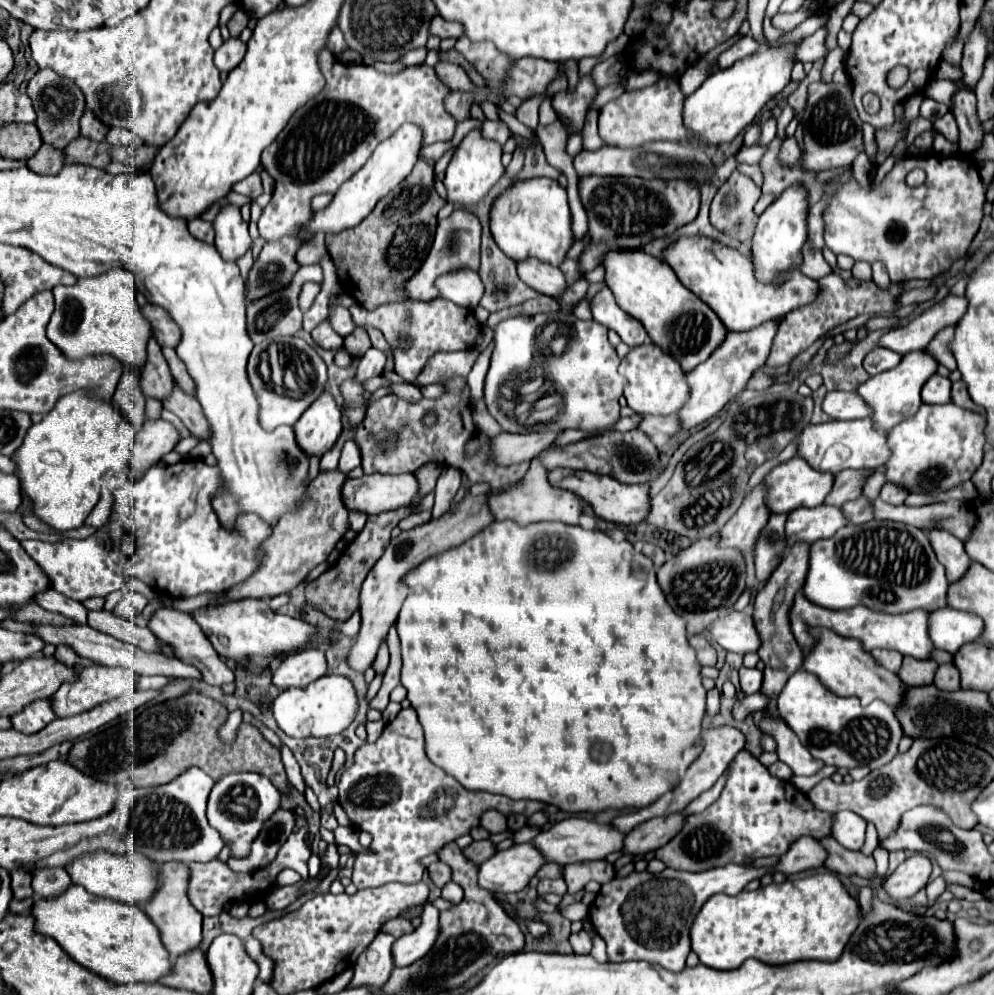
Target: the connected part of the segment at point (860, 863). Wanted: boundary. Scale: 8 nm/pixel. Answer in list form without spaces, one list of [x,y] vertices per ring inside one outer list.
[[[824,838],[824,840],[820,840],[820,844],[824,844],[824,848],[828,850],[828,860],[826,860],[828,870],[834,870],[836,874],[844,874],[844,876],[856,874],[866,880],[872,880],[878,876],[872,856],[846,850],[834,838]]]

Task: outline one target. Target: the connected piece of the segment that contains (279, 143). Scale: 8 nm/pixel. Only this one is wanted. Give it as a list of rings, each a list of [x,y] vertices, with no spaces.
[[[322,50],[318,54],[318,66],[326,78],[324,90],[306,106],[296,110],[284,132],[276,138],[276,142],[262,152],[262,166],[274,178],[274,196],[258,220],[260,236],[266,240],[280,240],[288,234],[296,236],[296,232],[304,232],[302,224],[312,220],[312,198],[322,192],[334,194],[346,180],[352,178],[352,174],[356,174],[366,164],[374,148],[382,140],[386,140],[396,128],[400,128],[400,124],[418,124],[424,130],[424,146],[434,142],[448,142],[454,136],[456,120],[444,110],[444,98],[450,88],[438,80],[434,68],[420,64],[410,66],[396,76],[384,76],[366,64],[346,66],[338,62],[330,50]]]

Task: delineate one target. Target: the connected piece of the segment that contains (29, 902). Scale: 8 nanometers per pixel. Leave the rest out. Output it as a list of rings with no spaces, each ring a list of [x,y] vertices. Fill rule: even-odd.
[[[31,897],[24,899],[23,901],[12,899],[9,904],[9,911],[14,914],[24,914],[27,913],[30,908],[32,908],[33,904],[34,901]]]

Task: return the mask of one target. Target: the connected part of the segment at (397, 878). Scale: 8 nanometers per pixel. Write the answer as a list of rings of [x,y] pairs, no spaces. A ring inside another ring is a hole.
[[[414,708],[400,710],[374,744],[366,742],[358,748],[354,766],[344,770],[338,790],[340,806],[350,816],[352,824],[358,830],[372,834],[370,848],[374,854],[358,854],[354,860],[352,882],[358,890],[388,882],[420,882],[424,868],[418,860],[434,854],[444,844],[470,834],[470,830],[480,824],[480,816],[486,810],[498,810],[504,816],[532,816],[546,806],[542,802],[514,802],[504,796],[466,790],[426,756],[422,726],[416,720]]]

